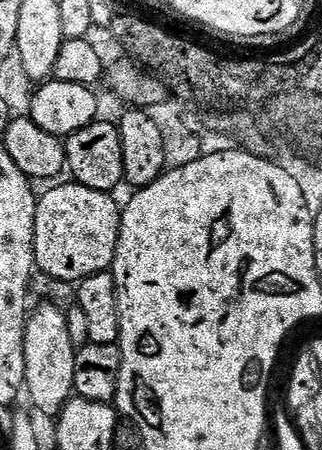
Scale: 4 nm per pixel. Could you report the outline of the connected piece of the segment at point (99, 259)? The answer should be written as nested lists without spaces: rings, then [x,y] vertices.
[[[68,180],[65,186],[53,185],[51,188],[53,190],[48,190],[45,194],[41,193],[39,195],[36,204],[36,219],[34,220],[34,252],[36,253],[36,264],[38,270],[42,273],[48,273],[50,276],[57,277],[60,280],[73,282],[79,284],[84,281],[84,279],[94,276],[95,274],[102,274],[112,269],[112,261],[116,259],[116,249],[118,248],[118,240],[120,239],[120,215],[122,213],[121,203],[116,203],[112,199],[113,195],[111,193],[95,190],[94,188],[86,188],[81,186],[79,182],[75,180]]]

